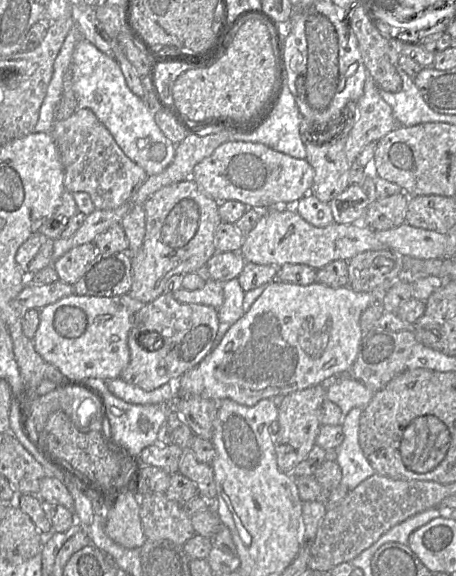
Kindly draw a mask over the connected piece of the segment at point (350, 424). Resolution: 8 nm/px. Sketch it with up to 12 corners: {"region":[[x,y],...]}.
{"region":[[362,408],[342,419],[336,462],[352,490],[375,474],[359,444]]}

